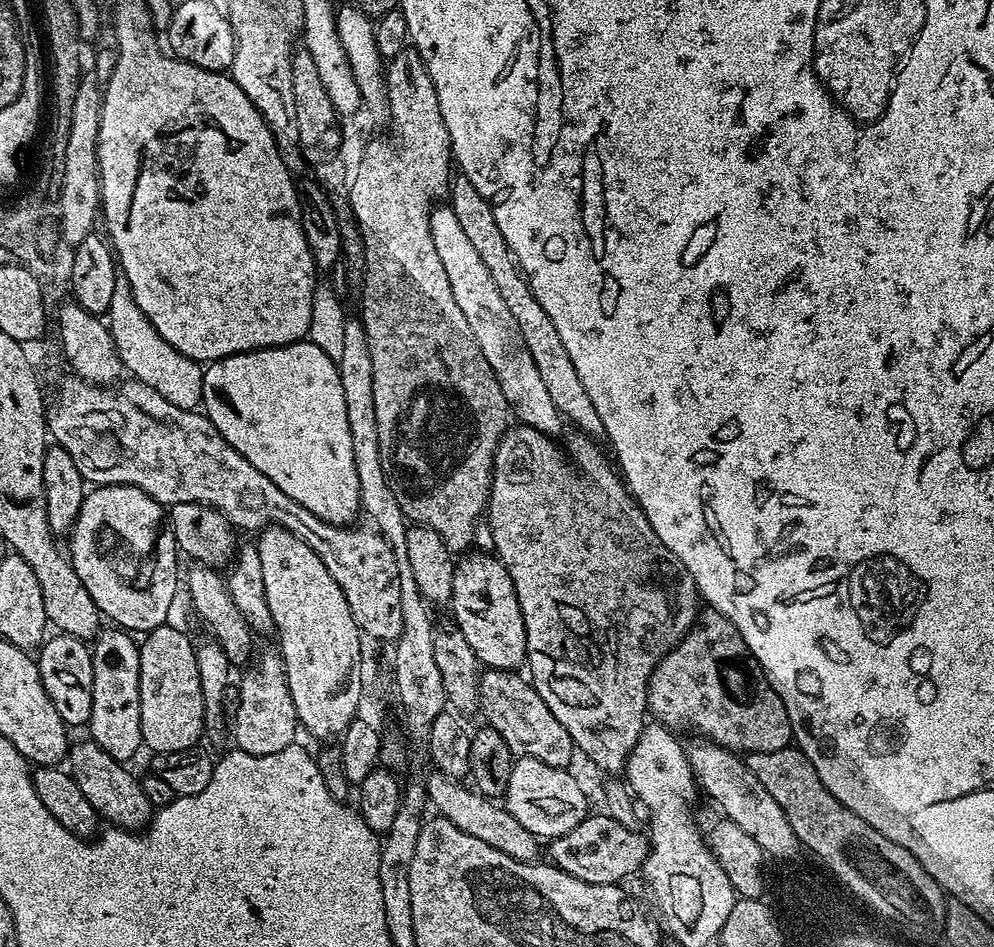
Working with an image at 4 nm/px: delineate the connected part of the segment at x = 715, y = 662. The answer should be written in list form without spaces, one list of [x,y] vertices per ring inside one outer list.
[[[711,610],[699,613],[698,622],[685,632],[671,652],[667,652],[650,674],[648,683],[648,712],[665,728],[679,729],[679,724],[693,728],[697,737],[720,744],[737,754],[749,752],[773,752],[793,743],[792,727],[782,706],[782,698],[764,677],[762,666],[750,654],[742,634],[722,614]]]

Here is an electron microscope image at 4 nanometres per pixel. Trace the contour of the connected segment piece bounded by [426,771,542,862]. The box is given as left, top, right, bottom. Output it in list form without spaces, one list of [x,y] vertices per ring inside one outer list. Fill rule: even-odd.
[[[433,771],[431,775],[432,777],[426,780],[426,791],[431,807],[436,807],[435,811],[439,815],[454,822],[458,830],[466,830],[466,834],[486,842],[486,846],[494,846],[494,850],[502,850],[502,854],[510,854],[510,858],[518,862],[532,862],[539,857],[536,855],[542,852],[541,841],[533,836],[530,830],[526,830],[522,822],[518,822],[518,818],[514,818],[514,814],[510,814],[503,803],[483,796],[467,783],[446,776],[443,772]]]

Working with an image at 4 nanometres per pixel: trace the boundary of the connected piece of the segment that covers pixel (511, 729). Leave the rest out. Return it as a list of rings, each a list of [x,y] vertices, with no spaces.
[[[487,669],[481,673],[480,677],[480,702],[478,705],[480,714],[486,718],[485,723],[497,730],[505,739],[506,744],[510,747],[513,757],[534,757],[539,761],[545,762],[548,766],[555,768],[565,768],[571,765],[573,754],[576,754],[576,747],[562,722],[550,713],[550,708],[546,702],[542,701],[542,696],[538,694],[533,685],[523,676],[518,676],[512,670],[505,669]]]

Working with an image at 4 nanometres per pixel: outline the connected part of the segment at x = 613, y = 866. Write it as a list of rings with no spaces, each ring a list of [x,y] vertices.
[[[590,814],[574,830],[555,837],[547,845],[551,863],[561,868],[566,874],[591,884],[620,884],[627,876],[641,871],[650,851],[650,840],[643,831],[628,830],[614,818],[599,814]]]

